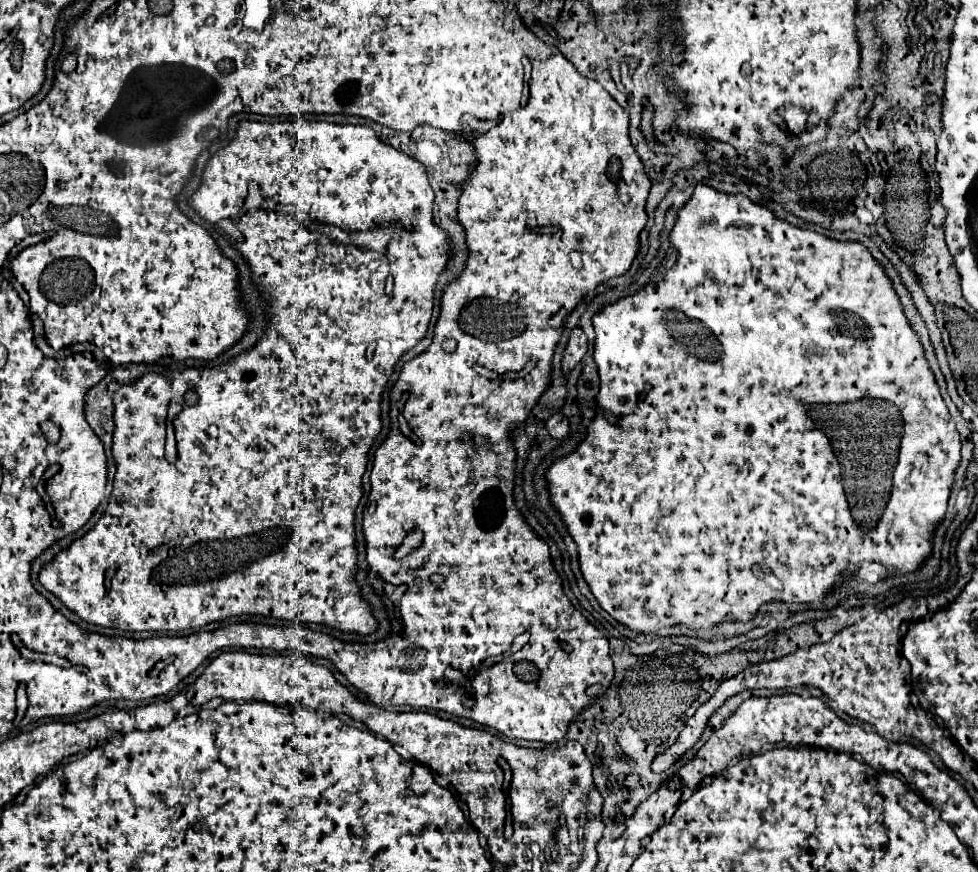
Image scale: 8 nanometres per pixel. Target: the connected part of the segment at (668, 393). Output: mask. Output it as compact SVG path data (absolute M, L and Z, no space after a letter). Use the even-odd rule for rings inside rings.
M697 182L693 196L679 210L677 222L675 222L673 230L669 232L669 240L677 250L677 262L661 278L661 288L649 282L639 292L625 296L613 304L605 304L601 308L601 312L597 312L593 316L593 328L595 328L593 360L597 364L599 380L601 380L599 394L595 396L595 402L597 402L595 420L591 420L591 424L587 426L587 436L579 442L579 446L571 454L557 458L545 470L545 480L547 480L549 492L551 492L551 504L561 514L563 526L569 530L569 534L573 536L573 540L577 544L583 578L589 584L589 588L591 588L593 596L597 598L597 602L601 604L601 608L605 612L609 612L619 624L631 628L637 634L651 634L651 632L657 632L665 626L675 626L675 624L685 624L693 630L709 630L721 622L749 622L755 618L759 608L767 602L775 602L775 600L779 600L779 602L821 602L823 596L833 592L835 582L843 574L843 566L851 572L859 572L861 562L881 564L885 576L899 576L899 574L917 572L917 568L921 568L921 564L931 556L935 530L943 522L943 516L947 510L947 500L951 494L951 486L955 482L955 468L961 462L961 438L959 438L959 432L955 428L955 420L951 418L951 414L949 414L949 410L947 410L947 406L939 394L939 386L935 382L935 374L929 368L921 340L919 340L917 332L911 328L911 324L905 316L905 310L901 306L901 300L893 290L891 278L885 274L883 264L877 262L871 256L869 248L865 248L861 242L851 242L851 240L839 242L839 240L827 238L823 234L817 234L813 230L795 228L795 226L787 224L785 220L781 220L779 216L775 216L775 212L769 210L767 206L751 202L745 194L725 194L725 192L719 192L711 186L707 186L705 182ZM861 398L871 398L871 400L879 398L885 402L871 404L871 410L837 410L837 404L849 404L849 402L857 402Z

